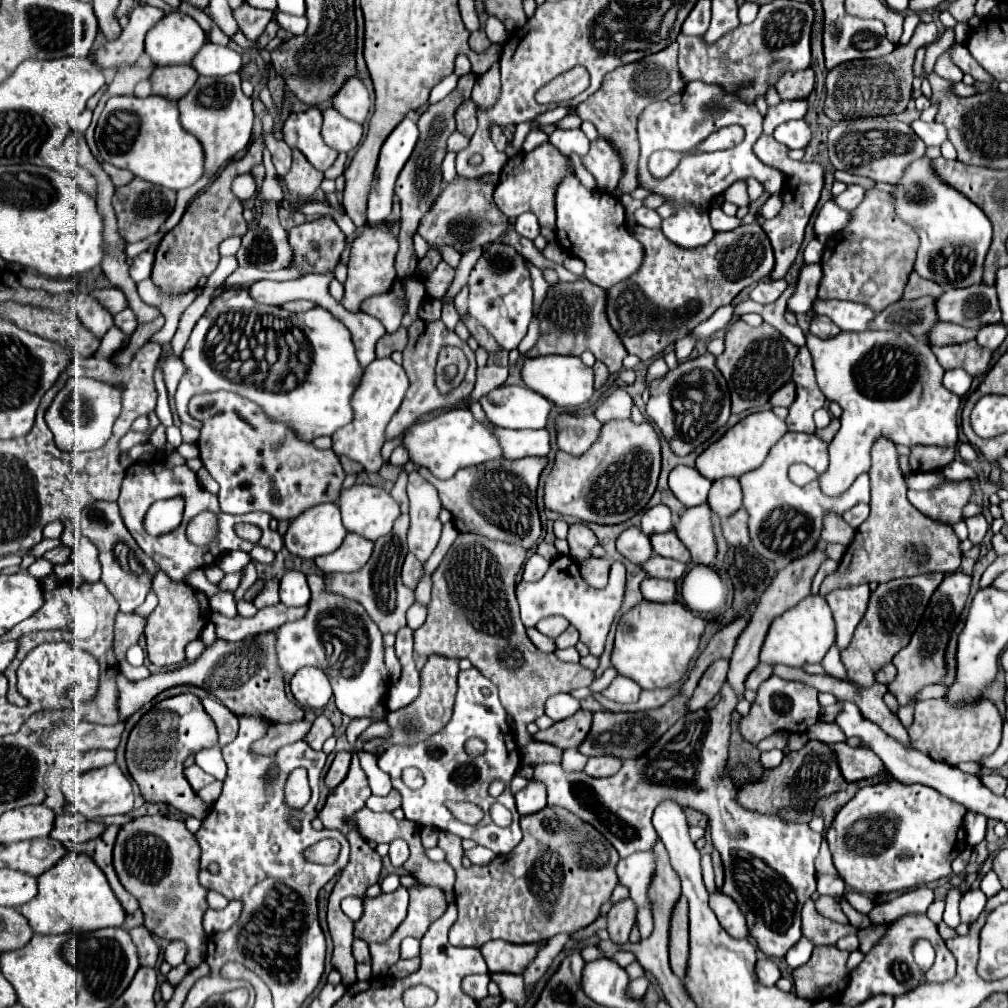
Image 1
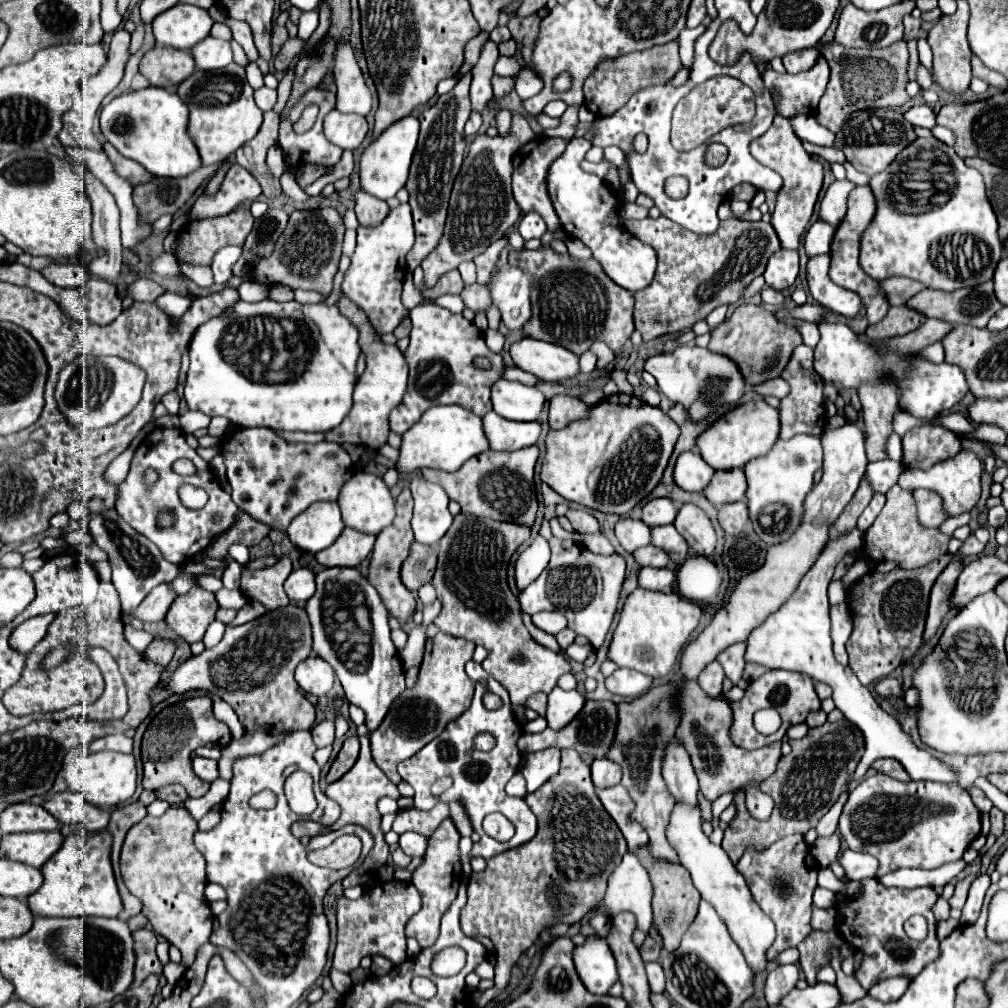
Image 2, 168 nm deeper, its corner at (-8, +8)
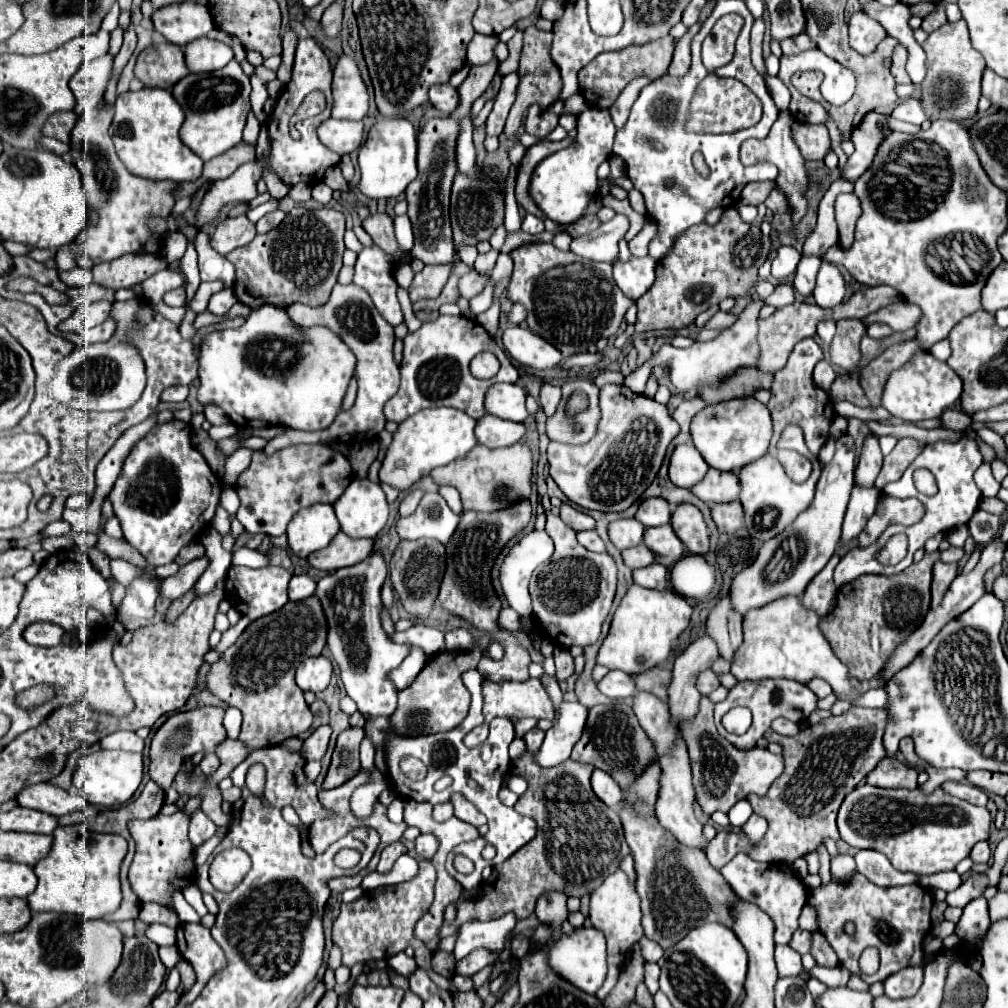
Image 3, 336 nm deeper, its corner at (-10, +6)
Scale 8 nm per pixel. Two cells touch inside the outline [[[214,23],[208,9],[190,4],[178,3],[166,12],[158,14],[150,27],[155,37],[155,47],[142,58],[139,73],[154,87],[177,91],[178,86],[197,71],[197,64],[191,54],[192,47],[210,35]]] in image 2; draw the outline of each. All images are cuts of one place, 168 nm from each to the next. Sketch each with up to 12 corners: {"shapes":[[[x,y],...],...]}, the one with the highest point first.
{"shapes":[[[178,3],[150,27],[155,45],[191,51],[210,35],[208,9]],[[155,45],[139,73],[154,87],[177,91],[193,76],[191,51]]]}

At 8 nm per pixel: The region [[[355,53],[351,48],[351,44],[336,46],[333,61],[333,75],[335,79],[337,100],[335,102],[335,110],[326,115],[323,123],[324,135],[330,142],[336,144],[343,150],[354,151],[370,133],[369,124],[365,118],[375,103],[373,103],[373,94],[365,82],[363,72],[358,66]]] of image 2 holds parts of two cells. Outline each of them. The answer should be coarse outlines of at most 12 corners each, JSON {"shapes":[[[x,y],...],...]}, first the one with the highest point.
{"shapes":[[[351,44],[336,46],[335,109],[366,117],[375,103]],[[332,110],[324,135],[354,151],[371,132],[359,114]]]}

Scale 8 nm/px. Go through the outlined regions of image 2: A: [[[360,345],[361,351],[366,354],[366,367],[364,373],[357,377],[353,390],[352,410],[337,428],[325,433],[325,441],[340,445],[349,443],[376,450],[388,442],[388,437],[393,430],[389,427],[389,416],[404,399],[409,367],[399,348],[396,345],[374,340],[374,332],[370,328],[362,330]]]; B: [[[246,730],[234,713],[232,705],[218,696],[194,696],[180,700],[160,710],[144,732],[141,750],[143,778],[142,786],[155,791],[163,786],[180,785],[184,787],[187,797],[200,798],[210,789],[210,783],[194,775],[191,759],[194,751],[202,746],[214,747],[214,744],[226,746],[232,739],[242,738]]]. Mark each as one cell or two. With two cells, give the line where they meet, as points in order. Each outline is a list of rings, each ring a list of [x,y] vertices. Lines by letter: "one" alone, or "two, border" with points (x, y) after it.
A: one
B: two, border (213, 696), (212, 712), (217, 719), (226, 725), (232, 738)

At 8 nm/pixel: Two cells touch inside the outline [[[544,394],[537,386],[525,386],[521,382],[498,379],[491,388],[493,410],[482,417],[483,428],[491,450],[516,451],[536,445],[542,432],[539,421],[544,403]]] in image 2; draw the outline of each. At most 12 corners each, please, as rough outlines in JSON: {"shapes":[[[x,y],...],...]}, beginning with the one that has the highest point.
{"shapes":[[[498,379],[494,412],[539,421],[547,402],[537,386]],[[482,417],[491,450],[536,445],[540,421]]]}

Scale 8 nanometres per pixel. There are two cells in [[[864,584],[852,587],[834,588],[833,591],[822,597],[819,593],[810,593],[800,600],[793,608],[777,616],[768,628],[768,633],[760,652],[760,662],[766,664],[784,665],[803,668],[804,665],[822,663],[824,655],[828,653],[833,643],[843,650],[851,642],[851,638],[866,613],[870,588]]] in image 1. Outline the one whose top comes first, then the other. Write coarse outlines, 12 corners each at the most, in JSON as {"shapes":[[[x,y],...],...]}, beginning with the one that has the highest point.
{"shapes":[[[864,583],[825,596],[840,650],[851,642],[871,591]],[[810,593],[768,628],[760,662],[822,663],[836,641],[825,597]]]}

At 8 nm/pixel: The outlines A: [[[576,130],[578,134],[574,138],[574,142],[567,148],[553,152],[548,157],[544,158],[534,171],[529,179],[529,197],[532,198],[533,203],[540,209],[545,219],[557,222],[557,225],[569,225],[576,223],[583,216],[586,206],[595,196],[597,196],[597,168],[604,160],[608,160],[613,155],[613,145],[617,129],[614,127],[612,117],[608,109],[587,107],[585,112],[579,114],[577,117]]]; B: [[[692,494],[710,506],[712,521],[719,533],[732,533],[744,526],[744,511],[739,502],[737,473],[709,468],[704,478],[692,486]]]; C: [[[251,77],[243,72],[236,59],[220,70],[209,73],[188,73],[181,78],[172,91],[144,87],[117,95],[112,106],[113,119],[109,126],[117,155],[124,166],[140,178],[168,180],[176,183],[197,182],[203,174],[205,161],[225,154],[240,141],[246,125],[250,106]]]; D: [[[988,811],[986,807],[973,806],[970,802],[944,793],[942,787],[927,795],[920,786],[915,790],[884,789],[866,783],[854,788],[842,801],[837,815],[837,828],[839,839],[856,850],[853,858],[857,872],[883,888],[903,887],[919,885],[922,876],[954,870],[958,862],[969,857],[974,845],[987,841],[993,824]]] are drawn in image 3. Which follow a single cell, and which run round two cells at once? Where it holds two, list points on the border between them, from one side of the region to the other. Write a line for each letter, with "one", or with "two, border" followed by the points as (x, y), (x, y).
A: one
B: two, border (738, 500), (717, 502), (710, 506)
C: two, border (172, 94), (184, 114), (184, 119), (178, 130), (179, 138), (204, 161)
D: two, border (856, 850), (858, 848), (877, 849), (895, 869), (911, 871), (921, 876)

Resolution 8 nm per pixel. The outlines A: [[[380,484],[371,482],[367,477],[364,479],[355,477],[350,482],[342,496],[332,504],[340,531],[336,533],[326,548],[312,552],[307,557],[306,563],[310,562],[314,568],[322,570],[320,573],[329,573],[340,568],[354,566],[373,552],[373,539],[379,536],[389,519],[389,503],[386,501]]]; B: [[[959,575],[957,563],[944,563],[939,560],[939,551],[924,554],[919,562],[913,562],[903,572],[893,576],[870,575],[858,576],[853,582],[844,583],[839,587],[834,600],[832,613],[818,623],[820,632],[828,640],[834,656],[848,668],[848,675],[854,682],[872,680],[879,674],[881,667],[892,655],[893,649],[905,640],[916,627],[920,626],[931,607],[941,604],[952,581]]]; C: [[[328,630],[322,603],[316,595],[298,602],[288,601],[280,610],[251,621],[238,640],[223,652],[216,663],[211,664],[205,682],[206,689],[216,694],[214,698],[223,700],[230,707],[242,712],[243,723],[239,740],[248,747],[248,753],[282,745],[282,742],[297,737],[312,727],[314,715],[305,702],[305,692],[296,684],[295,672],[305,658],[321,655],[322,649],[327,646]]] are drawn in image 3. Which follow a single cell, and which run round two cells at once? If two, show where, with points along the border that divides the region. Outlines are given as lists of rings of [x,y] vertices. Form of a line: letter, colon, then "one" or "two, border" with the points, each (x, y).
A: two, border (340, 531), (343, 531), (350, 537), (372, 539)
B: two, border (938, 560), (931, 567), (931, 606)
C: one

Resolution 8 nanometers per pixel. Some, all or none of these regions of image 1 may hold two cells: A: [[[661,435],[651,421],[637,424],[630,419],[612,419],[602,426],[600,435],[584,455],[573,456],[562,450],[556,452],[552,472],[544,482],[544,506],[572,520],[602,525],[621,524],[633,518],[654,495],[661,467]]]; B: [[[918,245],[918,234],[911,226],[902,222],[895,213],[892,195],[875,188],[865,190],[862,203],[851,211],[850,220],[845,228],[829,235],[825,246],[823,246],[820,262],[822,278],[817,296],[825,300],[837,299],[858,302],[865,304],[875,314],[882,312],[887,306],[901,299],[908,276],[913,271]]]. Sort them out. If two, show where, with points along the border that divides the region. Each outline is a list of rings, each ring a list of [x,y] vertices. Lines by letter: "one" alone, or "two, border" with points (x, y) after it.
A: one
B: one

